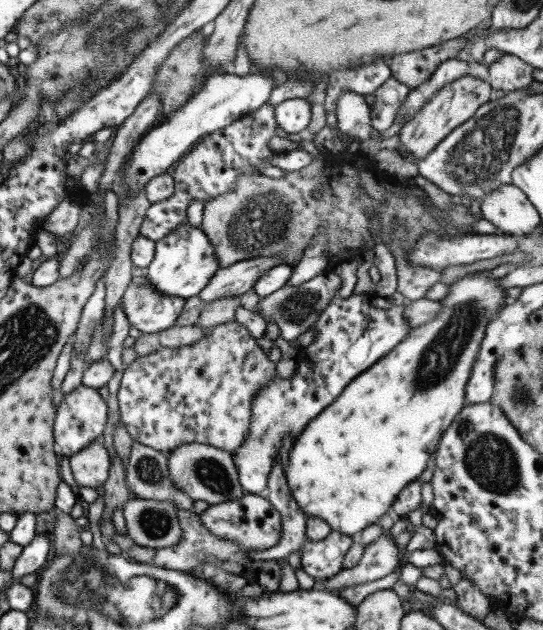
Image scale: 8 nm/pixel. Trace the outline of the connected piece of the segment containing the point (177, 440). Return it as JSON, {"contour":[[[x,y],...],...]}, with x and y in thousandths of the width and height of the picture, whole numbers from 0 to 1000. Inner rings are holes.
{"contour":[[[431,510],[390,517],[387,529],[383,532],[372,532],[372,538],[357,544],[357,548],[319,552],[295,551],[273,563],[245,570],[227,583],[221,616],[215,624],[223,675],[228,678],[232,687],[247,697],[247,702],[267,710],[276,710],[282,716],[297,717],[302,722],[317,717],[324,710],[341,706],[341,703],[368,703],[418,717],[427,724],[427,717],[435,717],[448,706],[449,697],[453,697],[453,690],[459,687],[459,676],[464,667],[464,637],[473,630],[473,625],[483,616],[492,614],[497,602],[505,602],[505,595],[508,595],[508,587],[505,587],[506,576],[494,571],[490,559],[492,556],[475,551],[470,538],[460,533],[449,517]]]}

